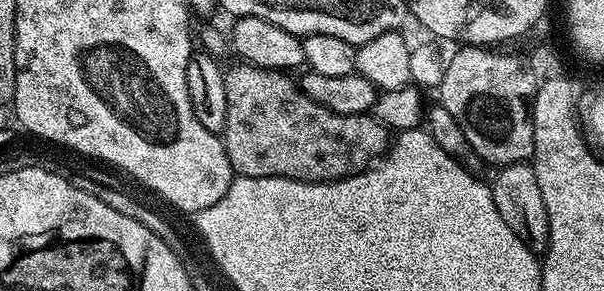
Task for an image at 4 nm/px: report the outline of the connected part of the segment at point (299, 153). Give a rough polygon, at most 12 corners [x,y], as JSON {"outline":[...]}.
{"outline":[[225,69],[239,176],[319,184],[371,167],[392,136],[329,112],[281,72]]}

